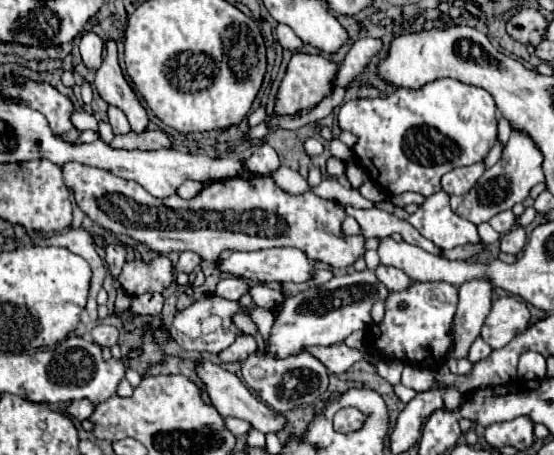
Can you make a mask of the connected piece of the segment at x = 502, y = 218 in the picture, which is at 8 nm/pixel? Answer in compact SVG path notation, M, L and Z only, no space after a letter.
M500 212L494 218L490 218L490 226L500 234L506 234L508 230L512 230L514 222L516 222L516 216L512 212Z

